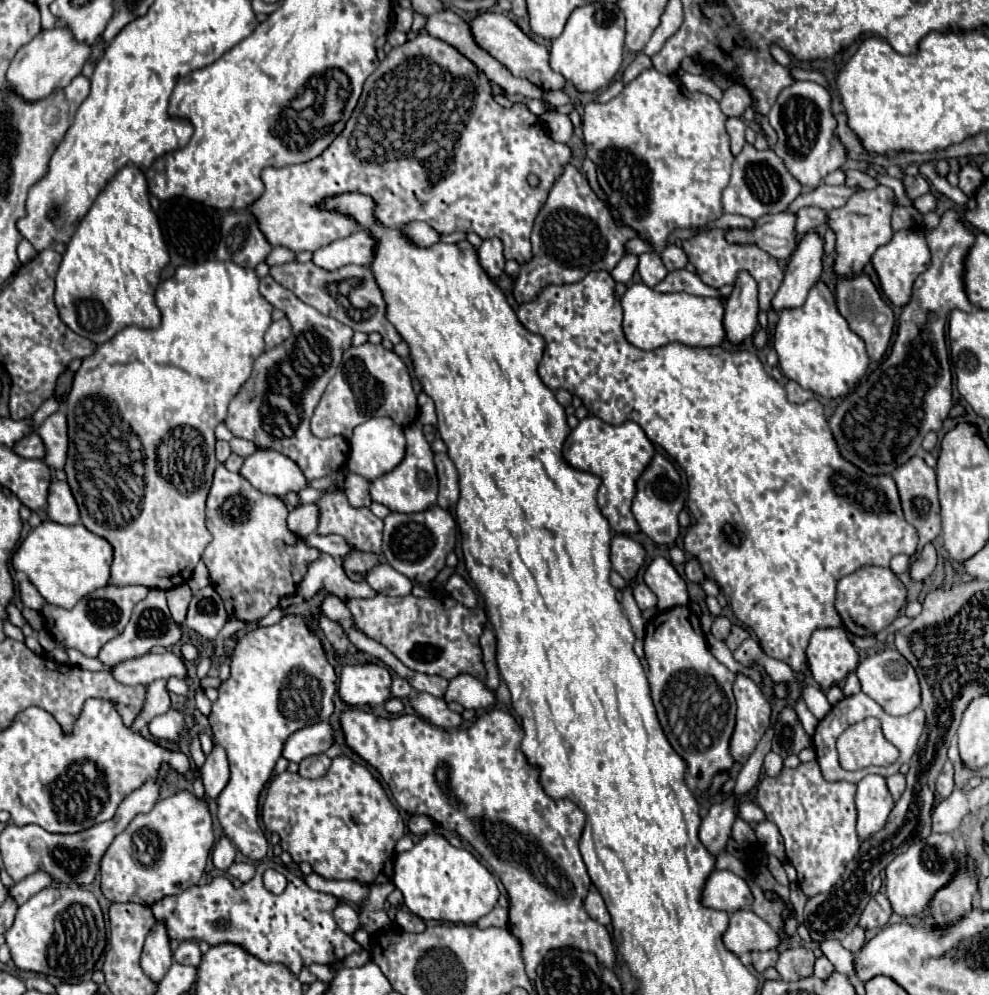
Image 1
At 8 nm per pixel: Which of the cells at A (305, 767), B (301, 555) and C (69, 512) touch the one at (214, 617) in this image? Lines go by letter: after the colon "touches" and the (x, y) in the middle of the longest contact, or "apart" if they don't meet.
A: apart
B: touches (222, 600)
C: apart

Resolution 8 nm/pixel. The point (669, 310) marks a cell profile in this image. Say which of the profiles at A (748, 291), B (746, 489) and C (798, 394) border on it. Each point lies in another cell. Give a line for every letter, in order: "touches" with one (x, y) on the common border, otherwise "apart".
A: touches (722, 320)
B: touches (661, 345)
C: apart

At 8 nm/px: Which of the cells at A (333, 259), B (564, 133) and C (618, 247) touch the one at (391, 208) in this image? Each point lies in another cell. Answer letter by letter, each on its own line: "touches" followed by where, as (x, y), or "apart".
A: touches (334, 240)
B: touches (549, 133)
C: touches (538, 213)

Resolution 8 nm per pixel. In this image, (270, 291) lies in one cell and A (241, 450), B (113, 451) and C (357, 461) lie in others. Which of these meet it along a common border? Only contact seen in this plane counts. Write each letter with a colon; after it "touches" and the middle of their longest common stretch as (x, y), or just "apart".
A: touches (247, 440)
B: touches (241, 385)
C: touches (347, 452)

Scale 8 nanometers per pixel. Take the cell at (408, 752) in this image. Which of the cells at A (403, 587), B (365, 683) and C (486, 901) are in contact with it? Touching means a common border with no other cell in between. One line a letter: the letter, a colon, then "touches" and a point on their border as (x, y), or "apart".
A: apart
B: touches (357, 707)
C: touches (487, 867)

